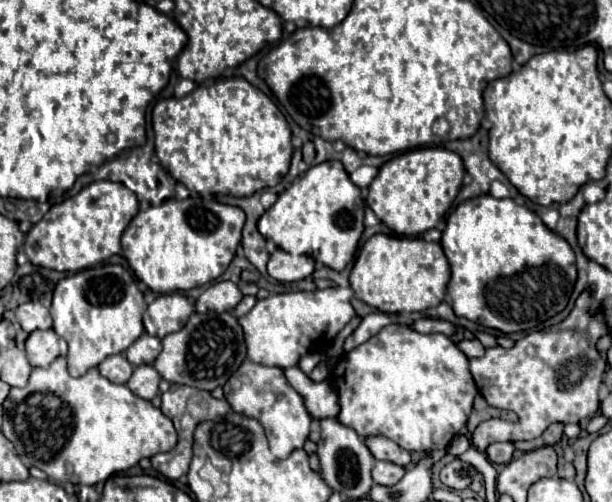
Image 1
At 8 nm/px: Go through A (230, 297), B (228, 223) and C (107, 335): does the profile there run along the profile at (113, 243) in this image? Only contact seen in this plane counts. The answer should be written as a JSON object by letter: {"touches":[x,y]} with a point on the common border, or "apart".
{"A":"apart","B":{"touches":[126,228]},"C":{"touches":[86,268]}}

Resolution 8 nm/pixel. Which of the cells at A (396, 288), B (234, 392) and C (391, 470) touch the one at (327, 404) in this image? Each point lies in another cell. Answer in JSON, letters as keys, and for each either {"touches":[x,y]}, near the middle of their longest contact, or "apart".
{"A":"apart","B":{"touches":[298,393]},"C":"apart"}

